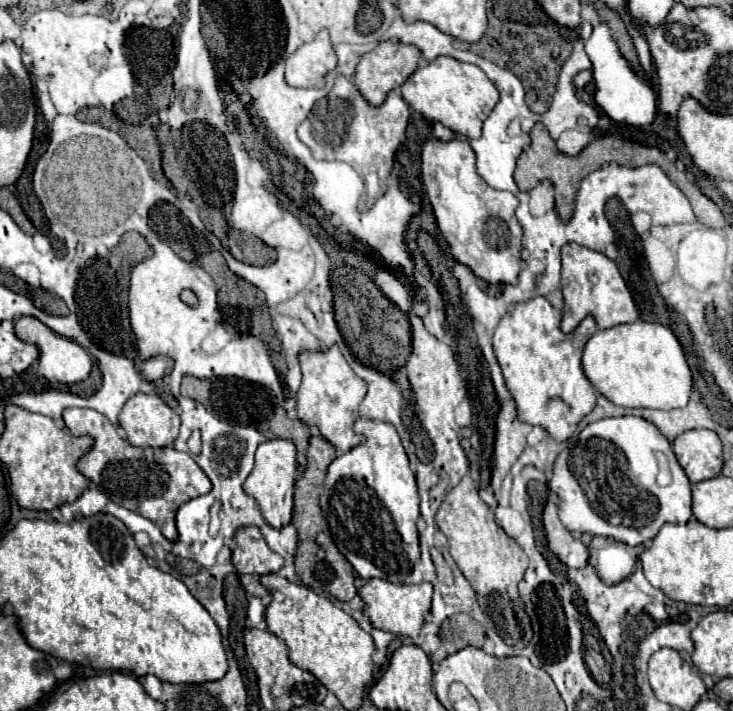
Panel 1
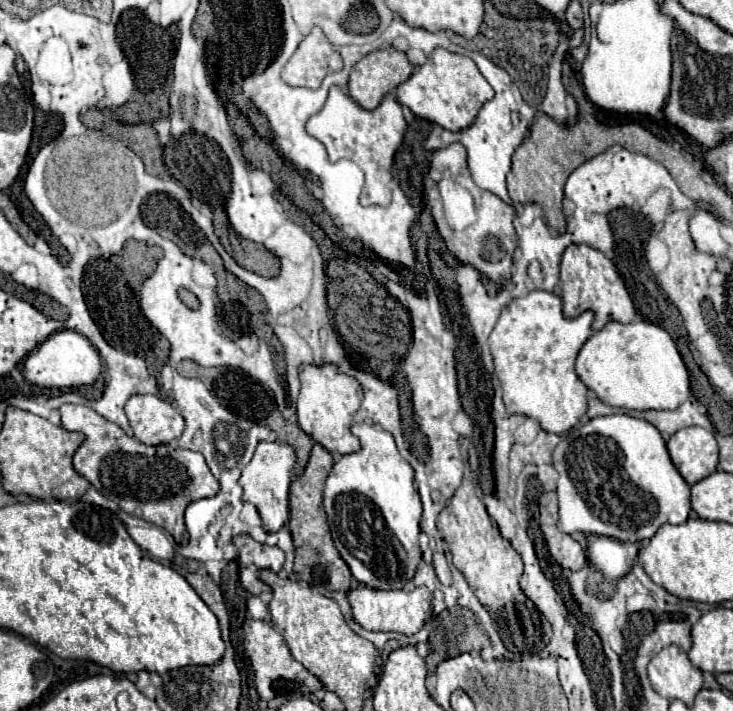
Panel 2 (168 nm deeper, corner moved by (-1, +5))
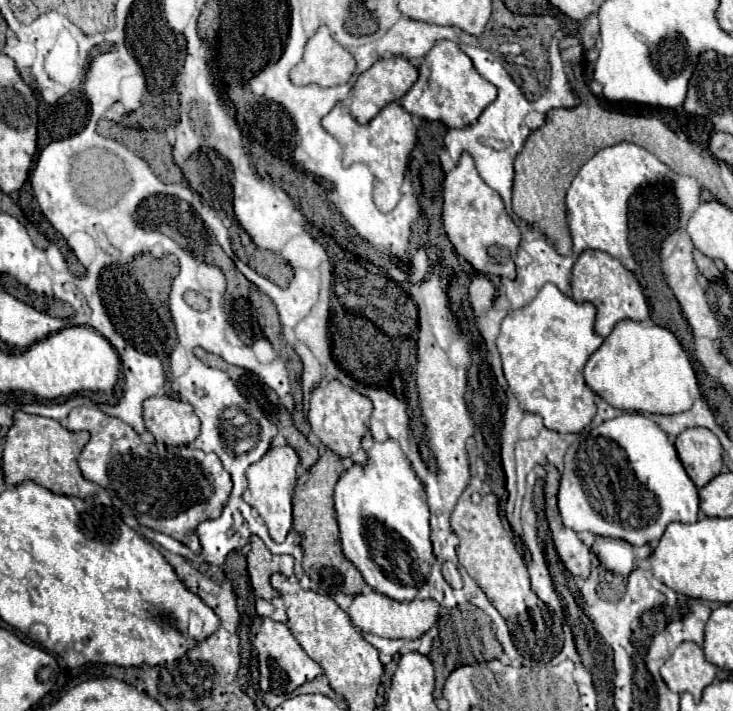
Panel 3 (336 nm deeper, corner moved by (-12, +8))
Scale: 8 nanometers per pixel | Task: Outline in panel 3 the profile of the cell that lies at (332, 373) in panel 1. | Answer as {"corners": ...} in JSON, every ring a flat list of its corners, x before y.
{"corners":[[330,380,326,388,314,388,308,410,308,422,312,426,312,432,334,454,338,454,340,458,352,458,354,464,366,464,368,456,362,450,362,438,368,434,370,414,372,414,372,402,366,396,358,394,356,390,344,386,338,380]]}

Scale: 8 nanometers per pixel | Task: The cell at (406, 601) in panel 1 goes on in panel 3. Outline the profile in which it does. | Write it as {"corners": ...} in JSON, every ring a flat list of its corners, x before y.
{"corners":[[370,592,370,594,358,594,352,600,352,606,348,608,348,616,352,624,368,634,376,634,382,638,406,638,416,640,422,634,426,634,438,620,438,604,434,600,412,600,412,602,396,602,390,600,384,594]]}

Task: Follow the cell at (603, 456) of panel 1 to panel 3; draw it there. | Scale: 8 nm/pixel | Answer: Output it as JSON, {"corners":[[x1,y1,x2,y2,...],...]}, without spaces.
{"corners":[[624,412,618,418,606,420,588,434,582,434,564,456,564,470,560,476,558,510,566,528,574,532,592,532,596,536,610,536,626,540,634,546,658,542,670,522,696,522,698,518,698,488,684,472,674,444,668,436,646,416,638,412]]}

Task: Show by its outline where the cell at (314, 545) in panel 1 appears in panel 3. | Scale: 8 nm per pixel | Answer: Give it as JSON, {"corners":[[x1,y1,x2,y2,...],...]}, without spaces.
{"corners":[[326,450,320,460,296,482,296,494,292,500,294,506,294,530,300,532,300,546,304,552,304,572,320,586,320,592,334,594,344,592,348,596,356,596,364,588,362,574,354,568,354,564,344,556,340,548,336,510,332,502,332,490,342,474,342,458,332,450]]}

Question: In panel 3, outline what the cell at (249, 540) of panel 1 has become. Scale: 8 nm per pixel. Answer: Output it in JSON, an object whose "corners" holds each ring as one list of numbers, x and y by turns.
{"corners":[[258,536,250,538,250,554,248,554,248,572,258,576,258,572,266,574,266,578,274,572,280,572,284,576,292,576,292,566,294,566,294,558,292,556,276,556,270,554,268,548,264,546,264,542]]}

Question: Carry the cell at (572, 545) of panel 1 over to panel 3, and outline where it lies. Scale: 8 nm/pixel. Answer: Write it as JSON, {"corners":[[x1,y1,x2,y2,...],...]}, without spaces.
{"corners":[[544,464,544,468,546,468,546,486,544,486,546,518,548,518,554,546,558,550,560,560,564,562,566,570,572,576,588,578,590,576,590,548,578,538,578,534,574,530,564,528,564,524,560,520,558,506,556,506,556,492,558,492,558,484,560,484,560,474,552,464]]}

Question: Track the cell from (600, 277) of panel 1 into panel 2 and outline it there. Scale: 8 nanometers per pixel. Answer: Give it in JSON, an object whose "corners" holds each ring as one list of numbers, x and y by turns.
{"corners":[[569,245,561,257,561,301,563,301,563,315,573,319,583,311,593,311,593,329,599,331,609,321,631,323,635,319,635,305,627,293,623,279,617,273,617,267,611,259,607,259,601,251,589,245]]}

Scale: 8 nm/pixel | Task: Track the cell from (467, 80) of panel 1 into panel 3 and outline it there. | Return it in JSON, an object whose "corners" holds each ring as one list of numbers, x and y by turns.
{"corners":[[438,40,424,56,418,72,418,80,404,94,402,108,424,120,440,120,448,128,470,126,498,96,498,90,474,70,472,60,458,48,458,44,450,40]]}

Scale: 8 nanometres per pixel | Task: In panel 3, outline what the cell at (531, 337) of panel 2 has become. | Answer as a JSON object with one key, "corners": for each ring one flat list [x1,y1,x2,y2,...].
{"corners":[[546,284,524,308,510,312,498,336,502,370,520,408,542,416,548,430,576,434,584,430,594,414,596,394,586,386,582,370,588,358,600,348,602,336,594,332,596,308,590,302,574,302,554,284]]}

